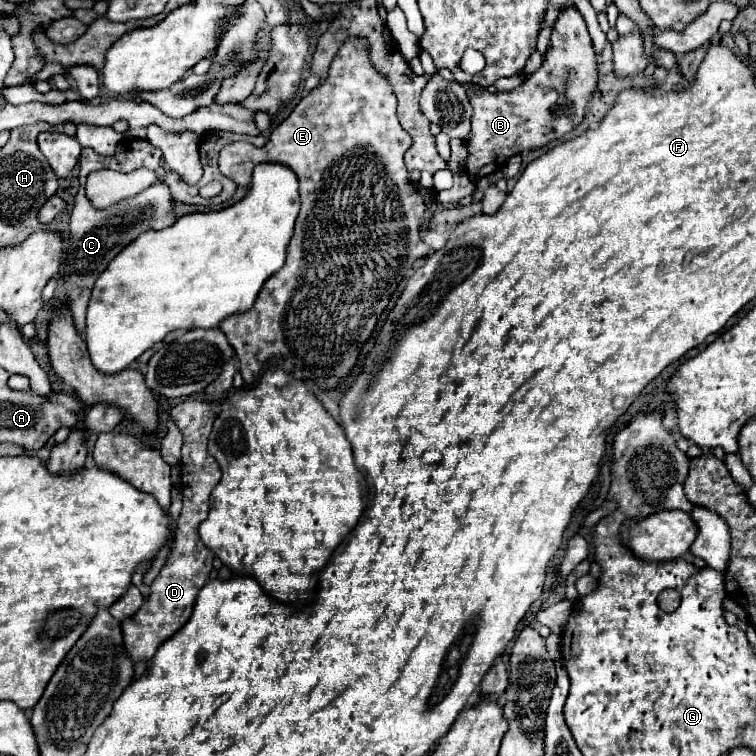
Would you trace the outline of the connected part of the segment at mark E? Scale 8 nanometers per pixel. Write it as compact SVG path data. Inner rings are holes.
M351 37L345 41L345 45L337 51L331 67L329 67L329 73L327 73L327 79L315 87L313 91L309 91L301 103L293 109L293 113L279 125L273 129L271 137L269 137L269 143L261 149L253 147L253 145L247 145L247 143L231 143L231 145L225 145L219 153L219 171L229 177L231 181L235 181L239 187L251 187L251 173L253 173L253 167L259 165L259 163L281 163L281 165L287 165L289 169L295 171L297 179L299 179L299 195L301 195L301 213L295 221L295 231L293 231L293 237L291 237L291 243L287 245L287 259L285 259L285 265L281 267L281 271L277 271L271 279L267 279L267 283L263 285L255 305L245 311L245 313L239 313L239 315L229 315L227 319L223 319L223 323L219 325L219 329L227 335L229 343L233 345L237 357L239 357L239 373L243 375L245 383L247 385L255 385L257 379L259 379L259 373L261 373L261 367L271 359L271 357L293 357L297 361L293 361L293 367L299 367L303 371L303 379L305 381L315 381L315 387L319 389L335 389L343 383L345 377L349 377L349 373L355 369L357 365L357 359L359 359L359 351L361 351L361 345L371 337L371 333L375 331L377 323L379 323L379 317L385 313L385 309L389 307L389 299L393 297L395 289L399 287L399 283L411 273L413 269L413 263L421 257L427 257L429 253L429 247L421 241L419 237L419 231L421 231L421 225L423 223L429 223L435 209L437 209L437 193L433 189L425 189L421 187L419 183L411 183L409 179L409 171L403 163L403 155L405 151L411 147L411 135L399 125L397 121L397 115L395 115L395 109L397 109L397 97L393 93L393 87L387 83L387 77L383 77L371 63L369 59L369 43L365 37ZM297 285L299 285L299 329L297 329L297 321L295 321L295 309L293 309L293 297L297 293Z

